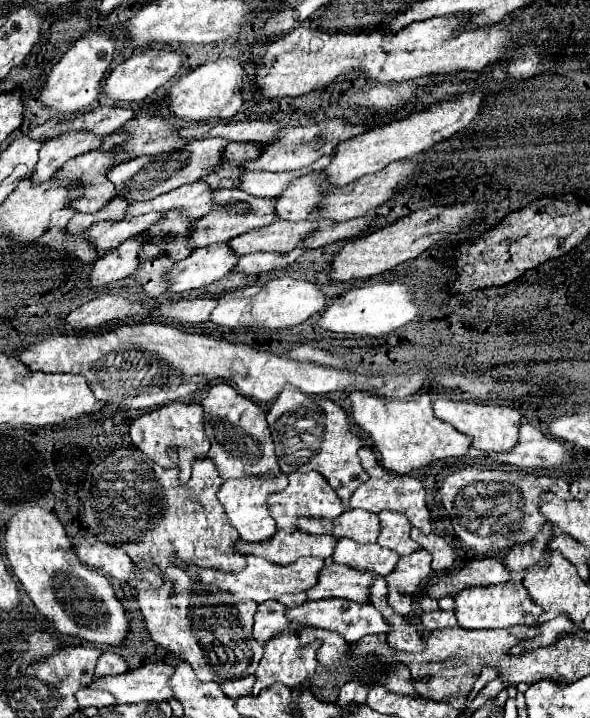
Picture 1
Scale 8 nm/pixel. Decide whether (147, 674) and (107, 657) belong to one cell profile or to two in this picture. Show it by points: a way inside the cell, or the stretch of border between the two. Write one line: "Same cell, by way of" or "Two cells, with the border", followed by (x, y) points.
Two cells, with the border (95, 679), (104, 678), (107, 676), (123, 675), (124, 673), (126, 673), (126, 671), (129, 670)

